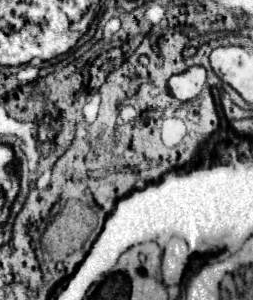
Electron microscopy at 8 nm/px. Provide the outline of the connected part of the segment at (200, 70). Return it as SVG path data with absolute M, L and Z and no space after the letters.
M190 66L184 72L170 76L168 88L174 98L178 98L180 102L186 102L186 100L192 100L200 94L204 82L206 82L206 68L204 66Z

